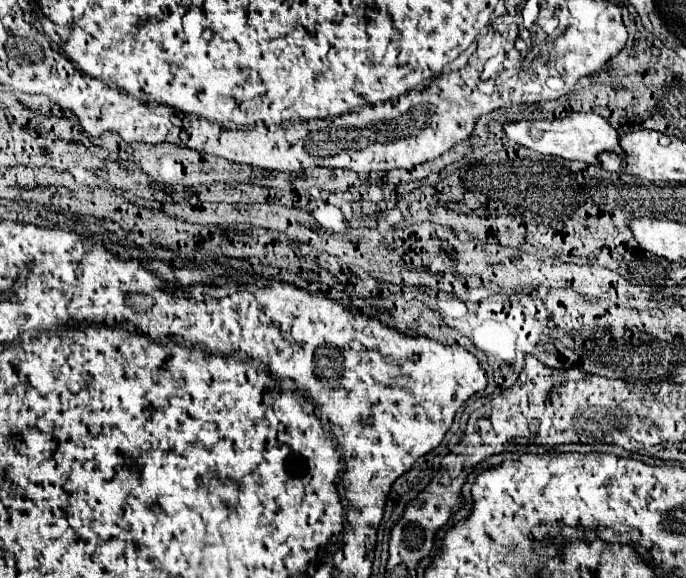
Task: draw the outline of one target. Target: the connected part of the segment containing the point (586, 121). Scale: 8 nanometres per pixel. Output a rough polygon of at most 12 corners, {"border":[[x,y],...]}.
{"border":[[595,113],[505,125],[511,141],[543,155],[599,165],[623,155],[619,131]]}

